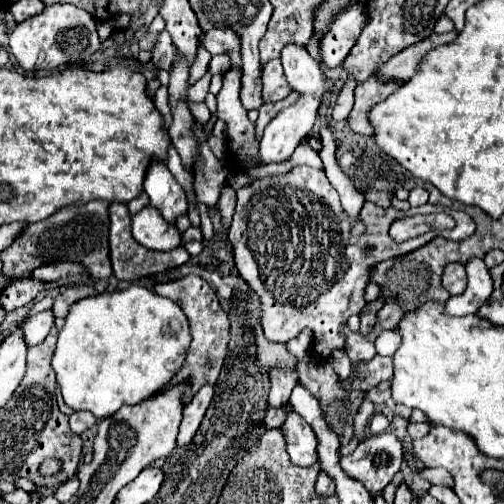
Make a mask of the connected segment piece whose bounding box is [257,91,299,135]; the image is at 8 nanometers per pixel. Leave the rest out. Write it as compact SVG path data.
M293 91L293 93L291 93L287 99L283 99L283 101L277 101L277 103L265 103L265 105L259 109L259 119L257 119L257 135L261 135L261 133L263 133L265 125L269 123L269 119L273 119L273 115L277 113L277 109L283 109L283 107L287 107L287 105L295 103L295 101L297 101L297 97L299 97L299 93L297 93L297 91Z

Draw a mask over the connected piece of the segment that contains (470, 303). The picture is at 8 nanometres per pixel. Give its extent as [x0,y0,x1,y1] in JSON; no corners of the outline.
[445,259,493,317]

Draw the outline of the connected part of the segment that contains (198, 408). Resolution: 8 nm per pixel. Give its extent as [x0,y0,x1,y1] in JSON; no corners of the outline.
[177,385,213,445]

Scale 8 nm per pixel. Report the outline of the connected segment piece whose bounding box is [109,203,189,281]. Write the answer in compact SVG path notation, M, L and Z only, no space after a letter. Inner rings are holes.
M113 203L111 205L111 211L109 211L109 217L111 217L111 231L109 231L111 263L113 263L113 273L115 273L115 277L119 281L135 281L135 279L141 279L141 277L147 277L147 275L155 275L155 273L161 273L161 271L169 271L173 267L183 265L189 259L189 255L185 253L185 247L177 247L173 251L167 251L167 253L149 251L149 249L141 247L131 237L131 229L129 229L131 217L129 217L129 209L127 209L125 203Z

